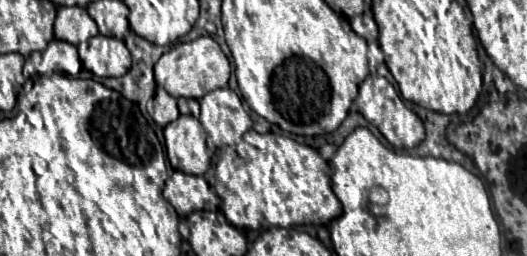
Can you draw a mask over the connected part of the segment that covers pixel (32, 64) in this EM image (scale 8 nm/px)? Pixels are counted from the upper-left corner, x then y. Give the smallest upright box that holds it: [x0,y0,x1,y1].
[23,41,82,78]

